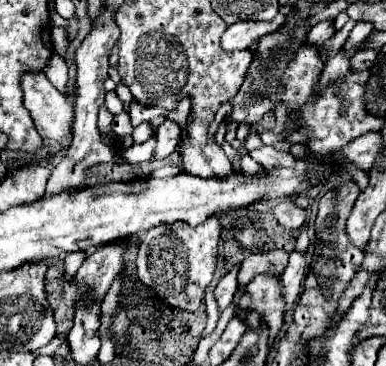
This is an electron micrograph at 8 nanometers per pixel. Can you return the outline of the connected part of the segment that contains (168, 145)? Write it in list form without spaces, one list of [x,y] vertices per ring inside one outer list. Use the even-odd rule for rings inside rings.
[[[166,119],[154,133],[156,137],[156,147],[154,147],[154,155],[152,159],[154,161],[160,161],[160,159],[166,159],[172,151],[176,151],[176,145],[178,145],[178,139],[180,139],[180,125],[172,119]]]

